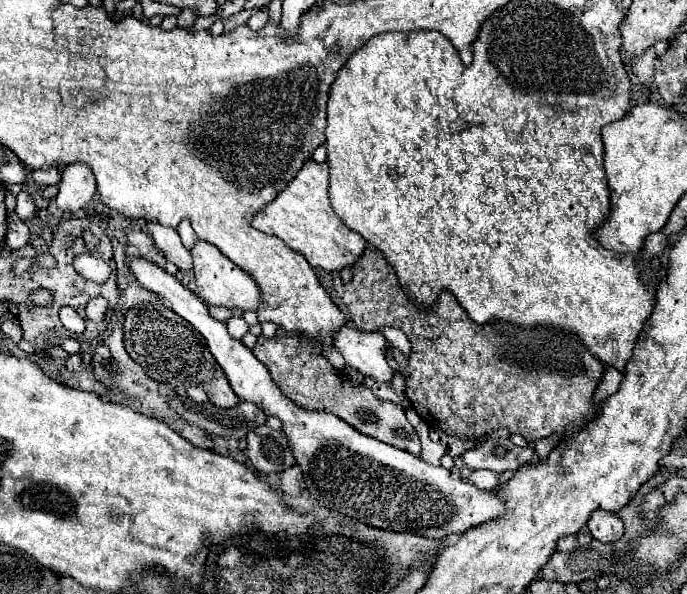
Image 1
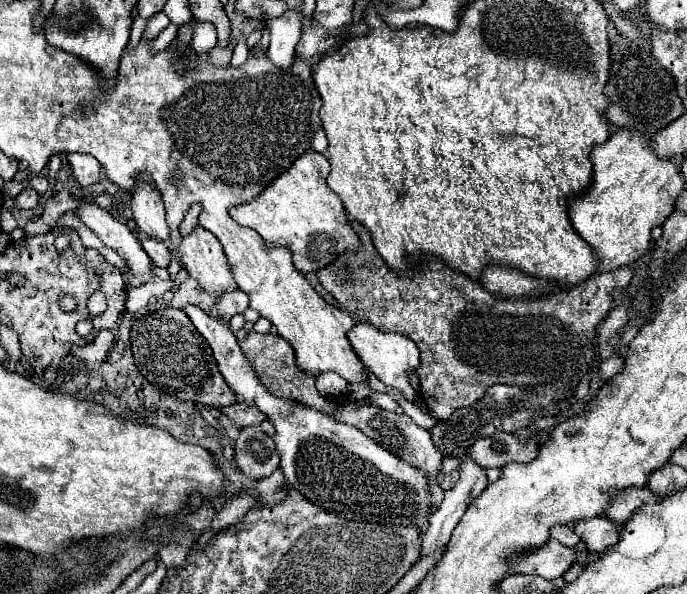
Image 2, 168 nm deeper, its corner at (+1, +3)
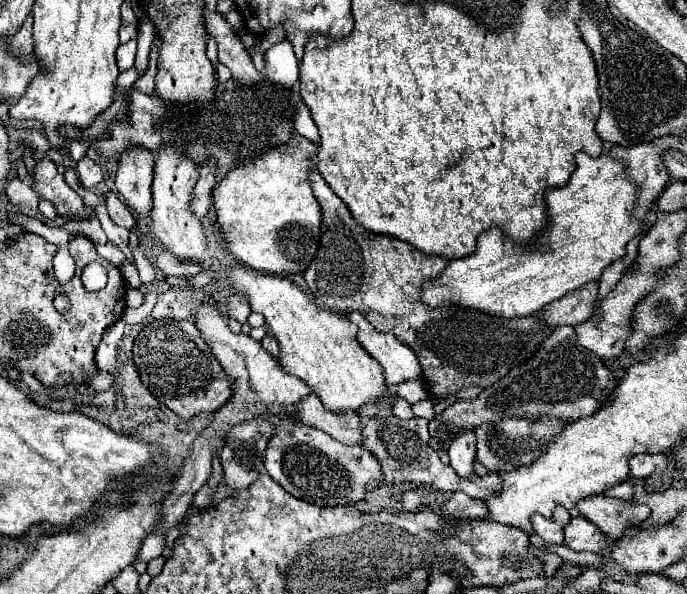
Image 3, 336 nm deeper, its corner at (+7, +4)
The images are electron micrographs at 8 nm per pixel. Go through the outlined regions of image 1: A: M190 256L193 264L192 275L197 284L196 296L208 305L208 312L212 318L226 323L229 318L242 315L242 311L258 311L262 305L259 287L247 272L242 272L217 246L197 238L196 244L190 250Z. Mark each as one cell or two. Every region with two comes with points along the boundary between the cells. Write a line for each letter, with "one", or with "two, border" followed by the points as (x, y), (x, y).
A: two, border (208, 306), (222, 305), (238, 308), (241, 311)

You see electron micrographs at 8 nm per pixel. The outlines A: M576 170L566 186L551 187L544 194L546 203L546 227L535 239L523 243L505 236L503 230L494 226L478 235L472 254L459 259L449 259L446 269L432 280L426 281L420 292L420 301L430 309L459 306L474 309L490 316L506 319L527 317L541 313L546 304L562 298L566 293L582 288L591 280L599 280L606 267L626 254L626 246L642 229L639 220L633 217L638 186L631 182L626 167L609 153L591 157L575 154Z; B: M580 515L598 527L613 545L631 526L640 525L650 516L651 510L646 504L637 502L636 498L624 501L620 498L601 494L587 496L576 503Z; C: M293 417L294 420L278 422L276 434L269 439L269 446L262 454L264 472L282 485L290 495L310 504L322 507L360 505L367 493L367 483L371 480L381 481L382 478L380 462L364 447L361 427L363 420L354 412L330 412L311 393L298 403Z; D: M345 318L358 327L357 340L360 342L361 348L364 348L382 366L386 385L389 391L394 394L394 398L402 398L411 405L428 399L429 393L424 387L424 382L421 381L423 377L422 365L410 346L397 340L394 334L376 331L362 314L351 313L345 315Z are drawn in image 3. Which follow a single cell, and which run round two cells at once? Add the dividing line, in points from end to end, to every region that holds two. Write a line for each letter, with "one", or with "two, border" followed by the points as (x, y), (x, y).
A: one
B: one
C: two, border (294, 420), (322, 429), (342, 443), (363, 446)
D: two, border (420, 379), (401, 382), (395, 388), (394, 393)

